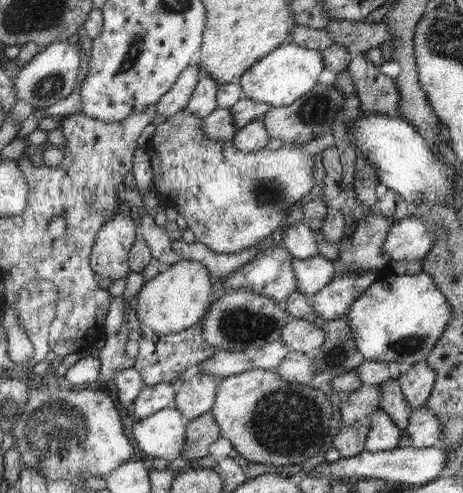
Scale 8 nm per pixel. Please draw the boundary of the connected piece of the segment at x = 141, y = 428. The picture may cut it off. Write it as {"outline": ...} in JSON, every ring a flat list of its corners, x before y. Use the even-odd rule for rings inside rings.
{"outline":[[163,408,148,416,136,420,132,424,132,438,136,441,136,448,148,462,154,458,163,458,174,465,181,463,181,456,186,446,187,422,189,420,176,408]]}

